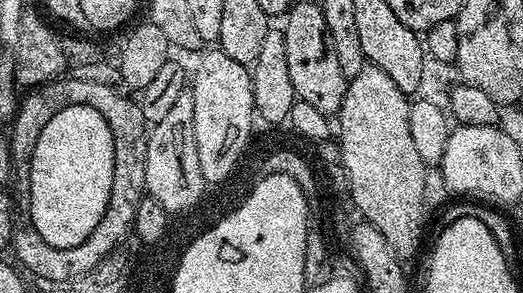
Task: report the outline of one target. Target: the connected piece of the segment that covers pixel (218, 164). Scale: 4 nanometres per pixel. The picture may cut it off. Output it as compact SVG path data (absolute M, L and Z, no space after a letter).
M219 50L207 52L199 57L196 73L193 76L191 73L190 91L194 98L194 142L198 142L198 166L202 166L205 181L212 185L237 171L236 163L247 147L242 141L242 124L254 124L254 98L249 65L234 62L234 58Z

